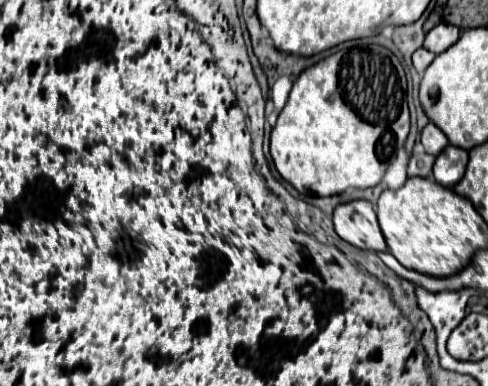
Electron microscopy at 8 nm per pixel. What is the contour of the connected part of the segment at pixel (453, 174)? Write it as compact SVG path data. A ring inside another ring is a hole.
M447 146L433 164L433 178L445 186L445 188L453 188L465 174L469 156L465 150L455 148L455 146Z

